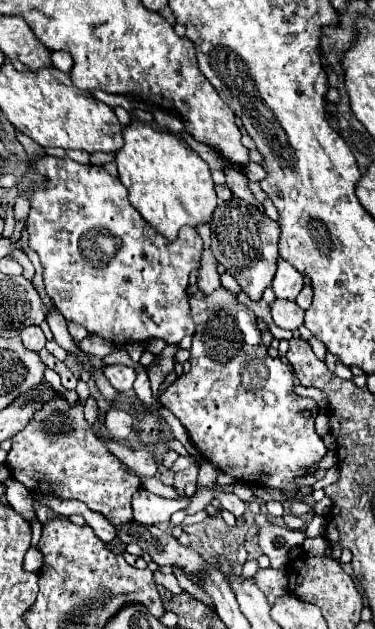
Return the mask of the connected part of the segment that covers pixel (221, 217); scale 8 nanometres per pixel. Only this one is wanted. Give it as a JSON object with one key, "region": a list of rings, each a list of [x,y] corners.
{"region":[[[239,197],[219,203],[217,211],[213,213],[211,251],[215,259],[227,269],[227,273],[239,283],[241,291],[253,301],[259,301],[263,291],[273,283],[279,259],[279,231],[281,229],[275,221]]]}

